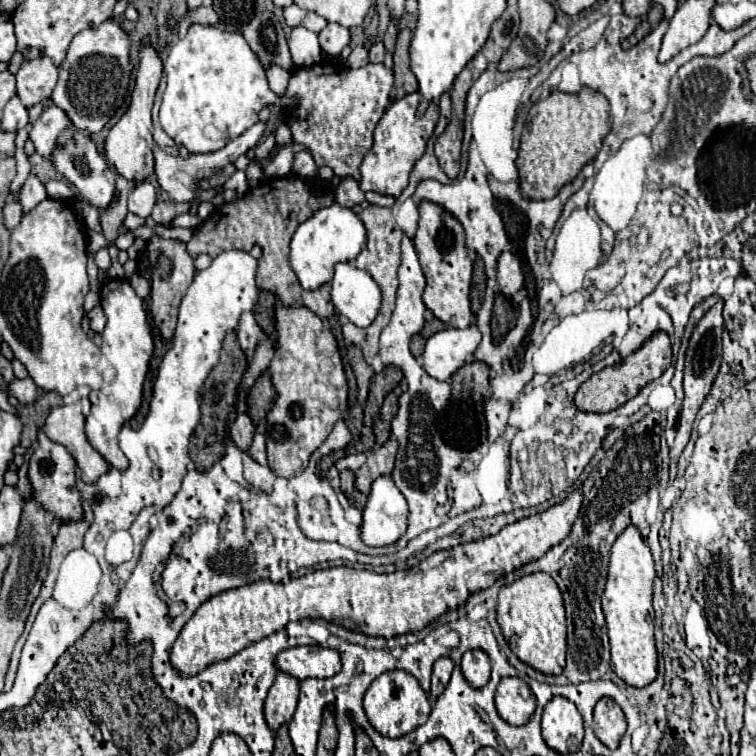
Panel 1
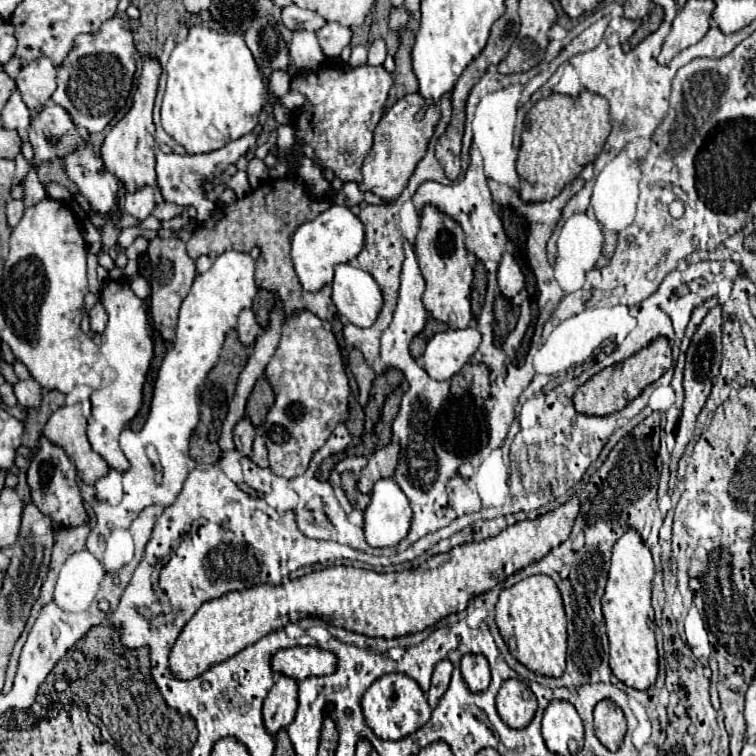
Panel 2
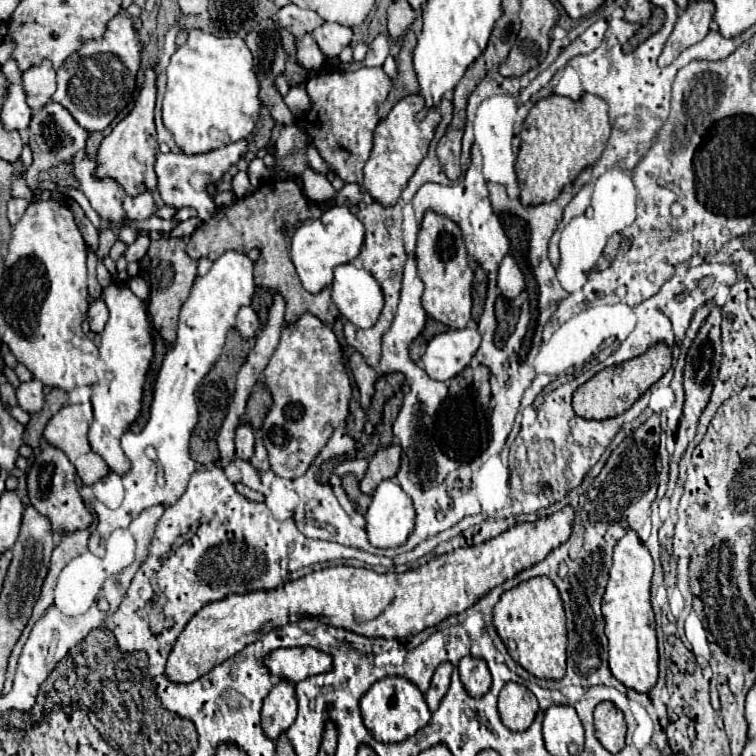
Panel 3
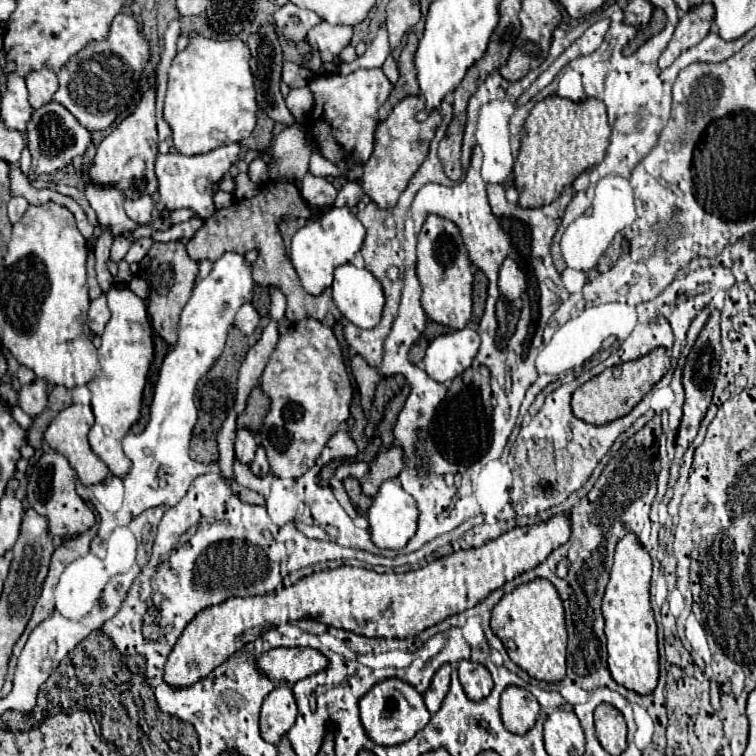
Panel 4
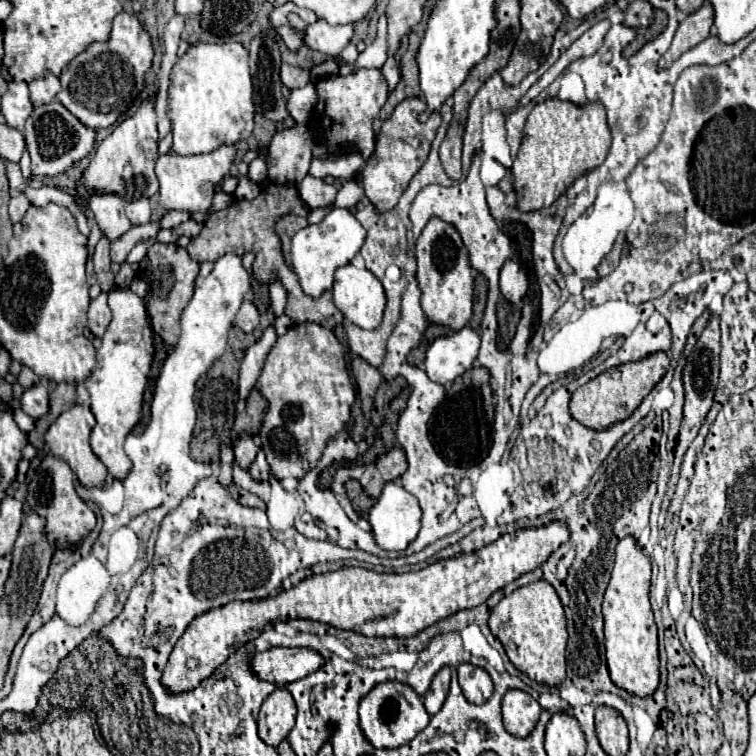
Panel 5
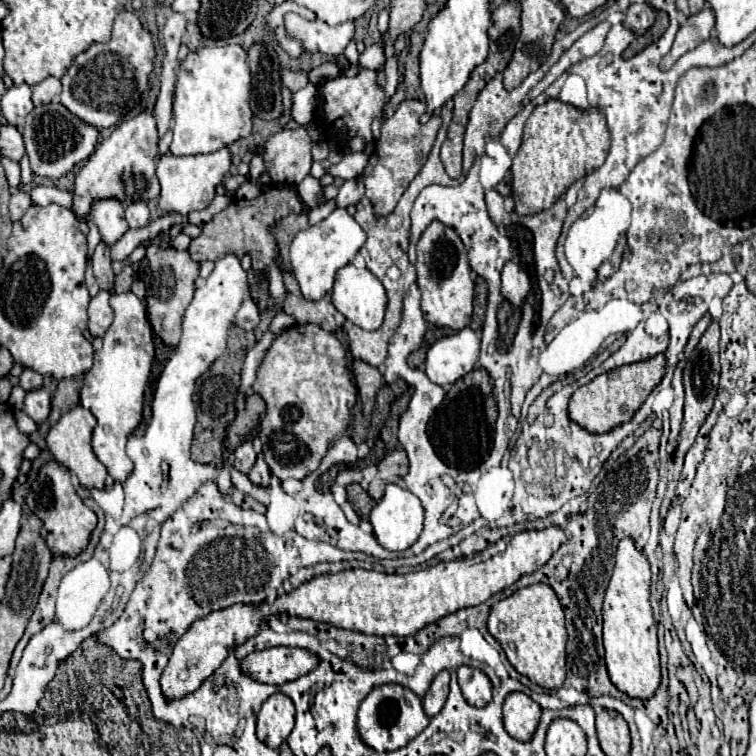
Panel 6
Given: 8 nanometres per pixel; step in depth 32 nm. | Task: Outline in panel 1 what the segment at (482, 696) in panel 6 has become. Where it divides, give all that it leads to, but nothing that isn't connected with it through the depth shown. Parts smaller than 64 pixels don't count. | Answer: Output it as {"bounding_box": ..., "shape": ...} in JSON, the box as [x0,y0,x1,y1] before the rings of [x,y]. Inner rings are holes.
{"bounding_box":[462,650,490,688],"shape":[[[468,650],[462,656],[462,674],[472,688],[484,688],[490,680],[490,662],[482,650]]]}

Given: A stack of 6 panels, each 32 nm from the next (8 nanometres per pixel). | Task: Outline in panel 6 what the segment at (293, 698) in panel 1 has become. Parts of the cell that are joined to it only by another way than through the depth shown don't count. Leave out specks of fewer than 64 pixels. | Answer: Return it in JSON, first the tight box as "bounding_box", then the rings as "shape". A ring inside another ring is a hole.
{"bounding_box":[256,694,294,750],"shape":[[[272,694],[260,708],[256,720],[256,736],[266,746],[278,750],[294,728],[294,704],[284,694]]]}

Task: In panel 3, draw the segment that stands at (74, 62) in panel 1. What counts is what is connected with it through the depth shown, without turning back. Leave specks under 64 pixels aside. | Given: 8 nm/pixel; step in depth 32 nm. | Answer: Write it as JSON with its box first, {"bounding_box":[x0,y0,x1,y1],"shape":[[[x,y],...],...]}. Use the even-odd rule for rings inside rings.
{"bounding_box":[52,14,144,132],"shape":[[[116,14],[108,22],[102,40],[84,42],[84,46],[76,54],[72,54],[58,70],[58,90],[52,100],[62,104],[88,132],[108,128],[136,92],[136,76],[140,70],[142,48],[144,46],[138,38],[132,18]]]}

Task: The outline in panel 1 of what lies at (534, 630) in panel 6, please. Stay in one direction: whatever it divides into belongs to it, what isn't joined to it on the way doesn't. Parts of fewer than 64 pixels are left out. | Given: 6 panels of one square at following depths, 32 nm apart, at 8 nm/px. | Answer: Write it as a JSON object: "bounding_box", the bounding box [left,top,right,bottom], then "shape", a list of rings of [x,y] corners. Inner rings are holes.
{"bounding_box":[496,574,566,674],"shape":[[[530,574],[510,586],[502,586],[498,594],[496,620],[512,654],[516,654],[520,662],[542,674],[562,674],[566,658],[566,616],[562,594],[548,574]]]}

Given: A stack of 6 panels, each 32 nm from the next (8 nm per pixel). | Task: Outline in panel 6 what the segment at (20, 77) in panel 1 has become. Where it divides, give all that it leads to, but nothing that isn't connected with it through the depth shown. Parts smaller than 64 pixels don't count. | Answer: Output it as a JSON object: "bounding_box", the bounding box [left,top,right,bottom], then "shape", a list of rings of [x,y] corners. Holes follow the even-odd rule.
{"bounding_box":[32,78,62,106],"shape":[[[46,78],[46,80],[38,82],[36,86],[32,86],[32,92],[34,92],[32,94],[32,102],[34,102],[34,106],[50,104],[52,100],[58,98],[60,90],[62,90],[62,84],[56,78]]]}

